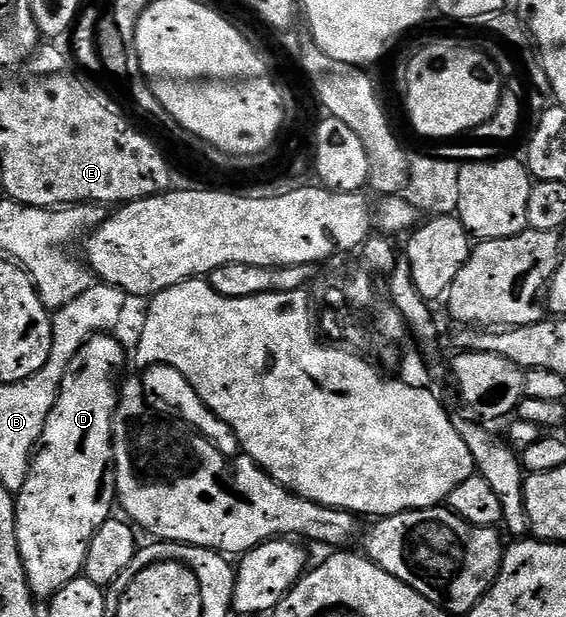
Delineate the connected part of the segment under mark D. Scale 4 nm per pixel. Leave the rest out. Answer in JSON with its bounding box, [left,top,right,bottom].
[16,333,128,601]

